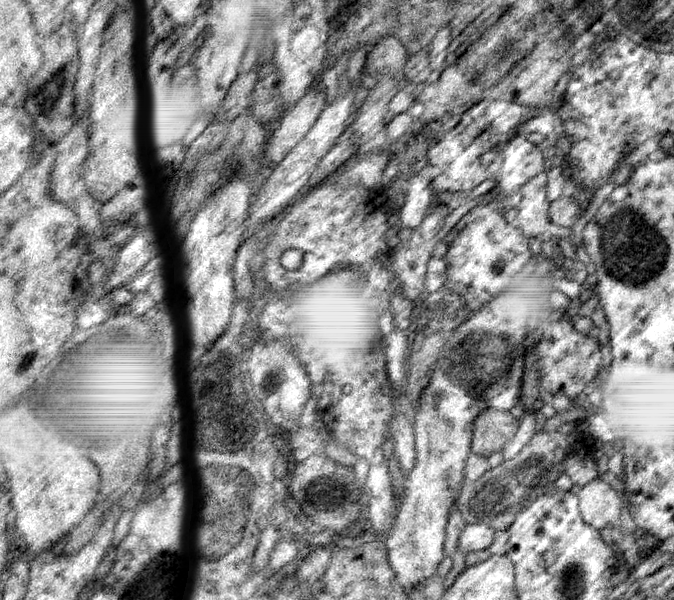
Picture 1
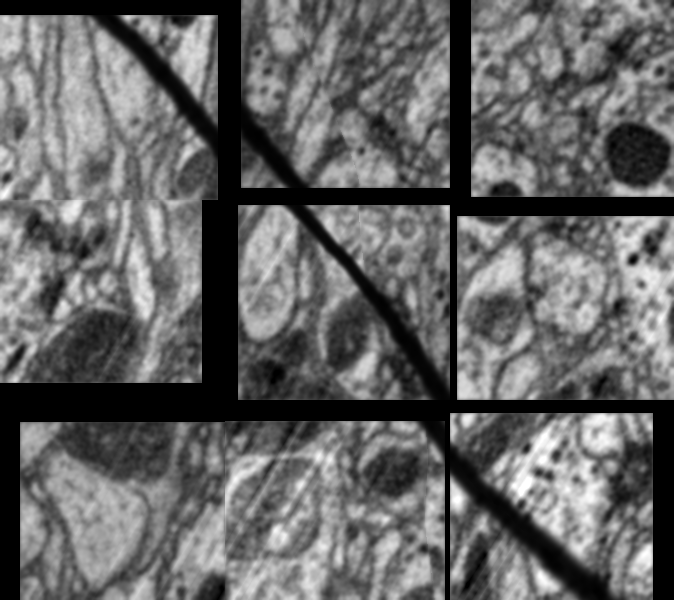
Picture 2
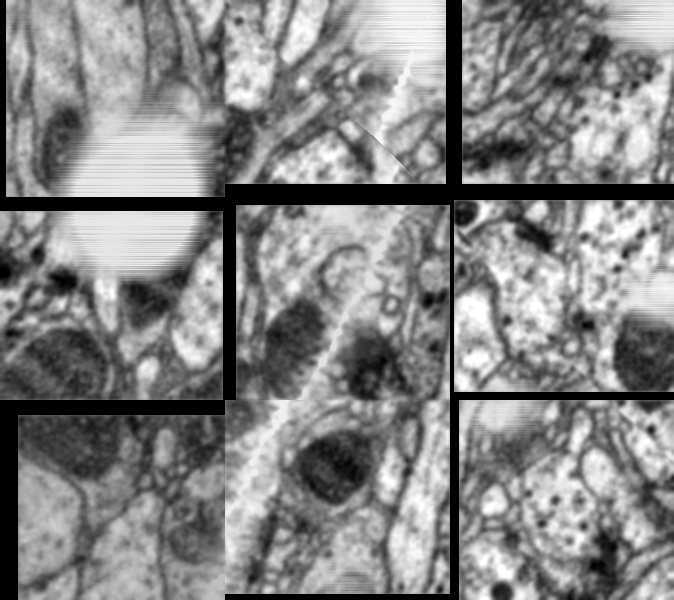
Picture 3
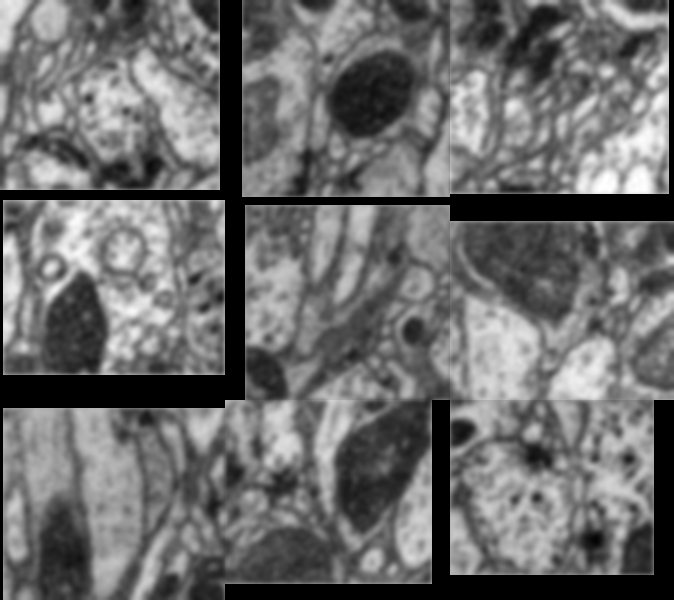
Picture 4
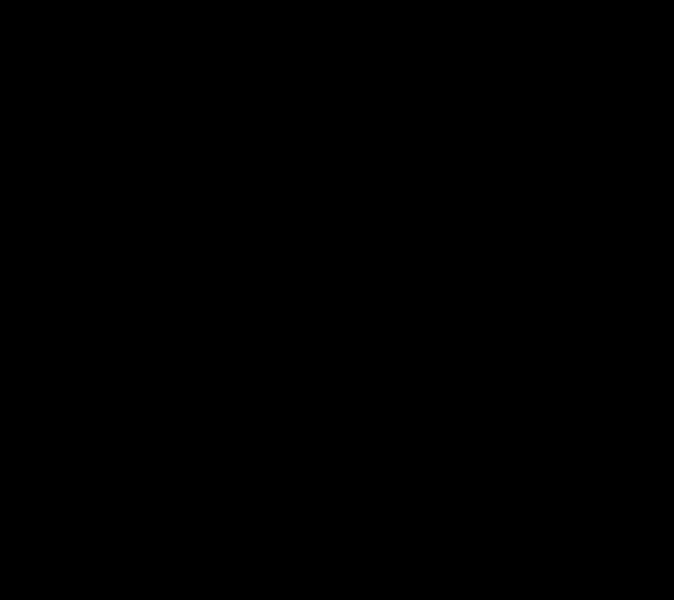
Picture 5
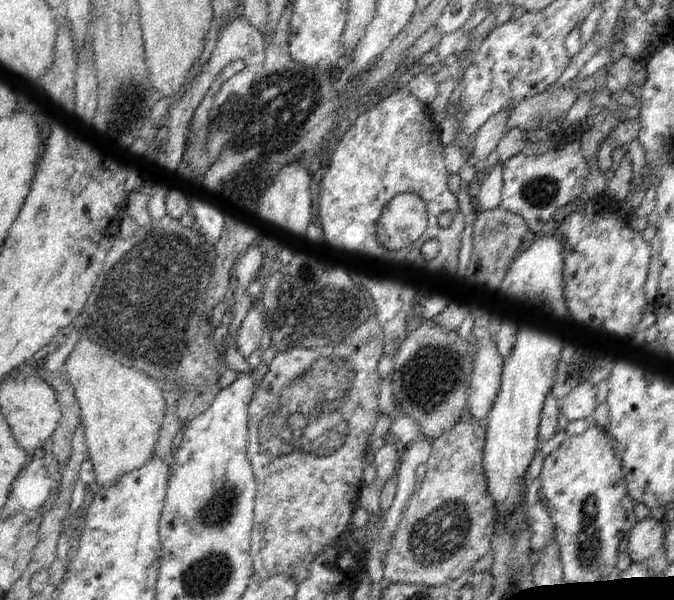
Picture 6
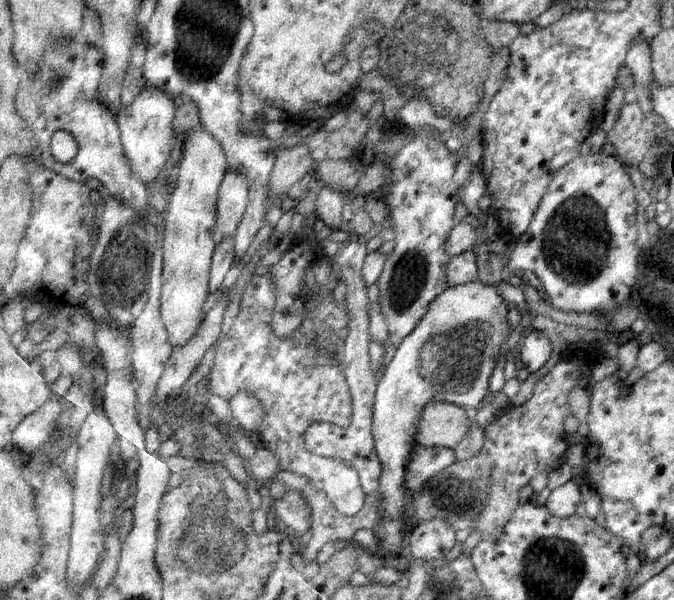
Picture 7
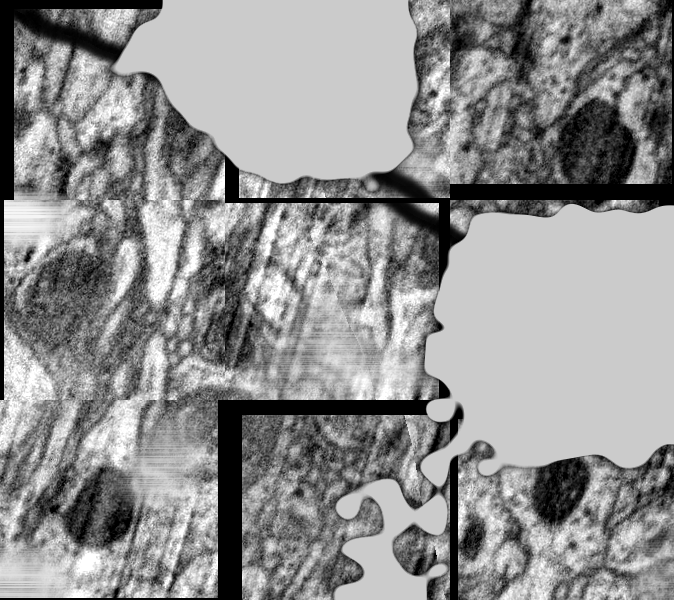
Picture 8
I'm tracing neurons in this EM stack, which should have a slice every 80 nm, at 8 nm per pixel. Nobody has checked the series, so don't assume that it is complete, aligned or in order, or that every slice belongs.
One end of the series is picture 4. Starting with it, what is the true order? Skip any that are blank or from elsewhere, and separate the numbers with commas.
4, 3, 6, 2, 1, 8, 7

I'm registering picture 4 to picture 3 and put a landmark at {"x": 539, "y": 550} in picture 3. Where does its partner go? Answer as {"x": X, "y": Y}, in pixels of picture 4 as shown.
{"x": 93, "y": 155}

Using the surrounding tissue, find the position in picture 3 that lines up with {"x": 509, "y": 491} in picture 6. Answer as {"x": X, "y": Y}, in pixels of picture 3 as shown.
{"x": 410, "y": 570}

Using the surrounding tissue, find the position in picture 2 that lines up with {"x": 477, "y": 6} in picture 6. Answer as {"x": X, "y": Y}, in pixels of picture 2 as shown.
{"x": 420, "y": 17}

